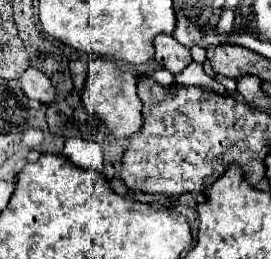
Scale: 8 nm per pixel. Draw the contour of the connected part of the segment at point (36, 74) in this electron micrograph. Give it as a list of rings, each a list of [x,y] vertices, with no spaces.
[[[37,68],[25,70],[25,74],[21,74],[19,82],[21,82],[21,90],[25,92],[27,98],[39,100],[39,102],[43,102],[43,104],[53,102],[53,98],[55,98],[55,88],[53,88],[51,80],[49,80],[41,70],[37,70]]]

